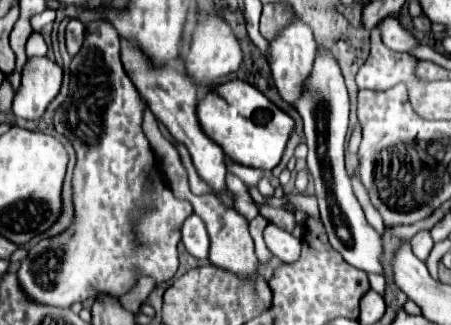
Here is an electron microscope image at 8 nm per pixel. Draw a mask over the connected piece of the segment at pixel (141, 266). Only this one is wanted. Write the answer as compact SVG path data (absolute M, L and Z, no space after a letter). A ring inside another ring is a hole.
M98 20L96 24L98 26L88 28L80 52L70 62L68 98L52 116L54 128L62 132L76 150L76 166L72 174L74 218L62 234L42 238L34 244L18 270L18 280L32 300L62 308L68 308L74 302L84 302L90 296L94 298L100 292L124 296L130 292L138 276L152 276L158 284L170 280L178 268L176 246L182 236L180 226L192 214L192 204L174 198L170 188L162 182L156 182L154 192L146 194L146 176L156 176L156 158L142 132L142 114L146 106L122 68L118 32L106 20ZM148 206L150 210L142 214Z

